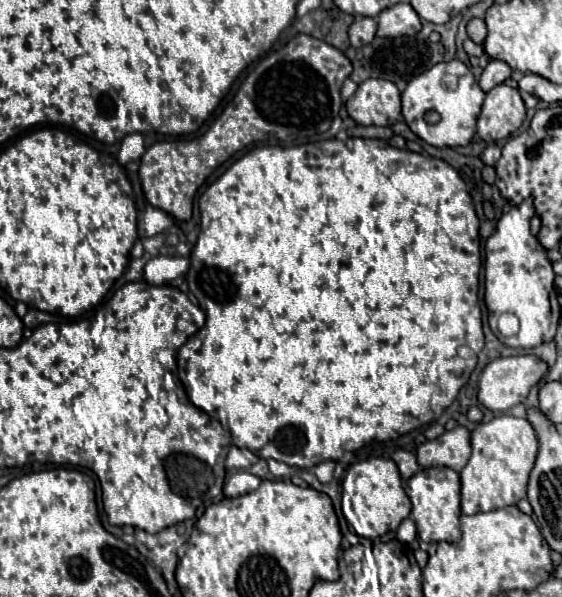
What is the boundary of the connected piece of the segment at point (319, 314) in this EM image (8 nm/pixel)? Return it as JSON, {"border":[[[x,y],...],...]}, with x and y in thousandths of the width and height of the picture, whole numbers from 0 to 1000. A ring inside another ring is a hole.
{"border":[[[621,231],[614,238],[607,235],[571,235],[571,238],[557,238],[557,241],[536,241],[536,245],[518,245],[518,248],[500,248],[500,245],[457,245],[447,255],[440,255],[432,265],[425,265],[418,275],[411,275],[411,281],[390,298],[383,302],[365,325],[358,325],[354,332],[354,352],[358,352],[358,389],[354,399],[343,412],[340,422],[340,446],[333,456],[333,472],[336,472],[336,489],[351,499],[358,519],[365,523],[368,536],[365,544],[319,585],[315,596],[315,628],[322,630],[336,670],[358,683],[361,690],[368,690],[375,700],[393,704],[393,710],[400,717],[407,717],[418,747],[425,750],[443,750],[450,760],[464,764],[464,767],[489,767],[500,771],[521,784],[553,784],[568,774],[578,771],[607,771],[610,760],[617,754],[639,754],[646,744],[674,737],[674,740],[689,740],[699,737],[714,727],[724,727],[738,717],[746,717],[749,710],[763,710],[767,704],[778,704],[778,697],[785,697],[785,690],[806,677],[806,670],[813,667],[817,653],[824,650],[824,643],[831,643],[845,610],[849,610],[849,596],[859,586],[859,549],[856,549],[856,519],[849,509],[849,489],[852,489],[852,452],[856,452],[856,425],[852,425],[852,369],[842,348],[842,335],[831,322],[827,305],[820,302],[820,295],[813,291],[810,281],[802,281],[792,268],[785,265],[770,265],[770,261],[753,261],[731,251],[710,251],[699,248],[692,241],[678,241],[674,235],[657,235],[657,231]],[[831,580],[838,583],[838,596],[824,600],[817,596],[817,583]]]}

